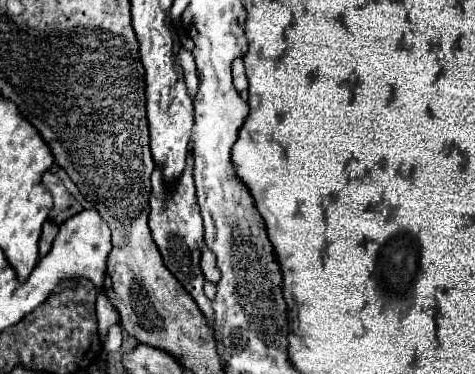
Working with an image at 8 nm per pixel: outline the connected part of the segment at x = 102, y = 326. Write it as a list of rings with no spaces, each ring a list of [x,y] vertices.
[[[99,293],[99,297],[97,297],[97,319],[99,319],[99,335],[101,335],[101,339],[107,335],[107,329],[111,325],[119,323],[117,309],[113,309],[113,305],[109,305],[109,299],[105,297],[105,293]]]

